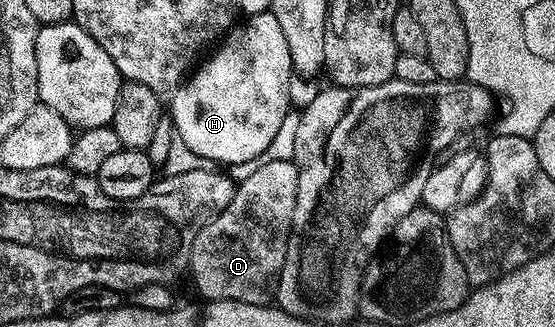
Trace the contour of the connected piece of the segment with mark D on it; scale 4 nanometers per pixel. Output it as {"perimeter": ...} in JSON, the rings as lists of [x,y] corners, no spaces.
{"perimeter":[[[280,159],[279,161],[271,161],[269,165],[258,169],[251,177],[243,180],[242,183],[236,184],[233,192],[233,200],[227,205],[227,209],[223,209],[210,223],[199,233],[199,237],[195,237],[195,245],[191,249],[191,257],[189,258],[188,274],[193,274],[193,283],[197,286],[197,291],[202,295],[202,300],[212,301],[243,301],[247,305],[259,305],[264,307],[274,302],[277,293],[277,282],[281,276],[283,269],[283,261],[287,253],[287,245],[289,244],[289,234],[293,232],[293,218],[295,217],[295,205],[297,204],[297,190],[299,189],[299,173],[297,172],[296,163]]]}

